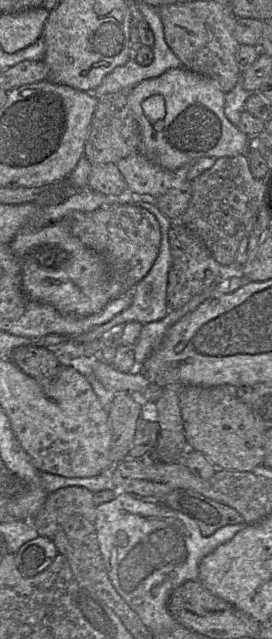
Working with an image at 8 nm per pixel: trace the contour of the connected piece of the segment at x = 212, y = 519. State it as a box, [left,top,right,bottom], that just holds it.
[155,488,244,537]

